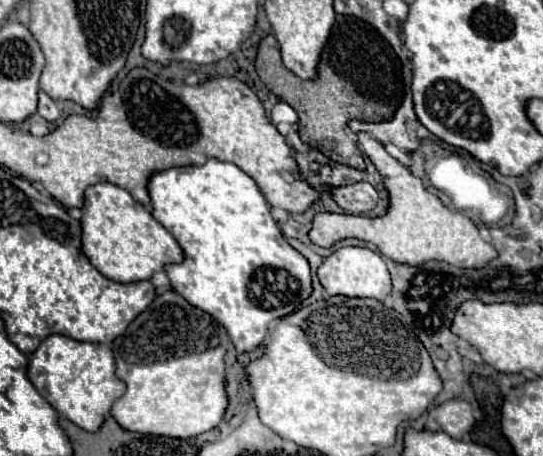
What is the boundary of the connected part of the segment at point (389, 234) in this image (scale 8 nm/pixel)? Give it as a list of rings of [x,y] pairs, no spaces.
[[[361,132],[359,146],[371,158],[375,168],[379,170],[385,188],[389,190],[389,210],[381,218],[365,218],[365,216],[347,216],[347,214],[317,214],[313,220],[313,230],[309,232],[311,242],[321,248],[331,248],[335,242],[345,238],[357,238],[373,242],[383,256],[393,262],[417,266],[425,260],[441,260],[453,264],[457,268],[483,268],[489,260],[497,258],[497,250],[485,242],[479,234],[479,228],[463,214],[451,212],[435,194],[431,194],[421,178],[413,176],[409,168],[399,164],[385,146],[373,136]]]

